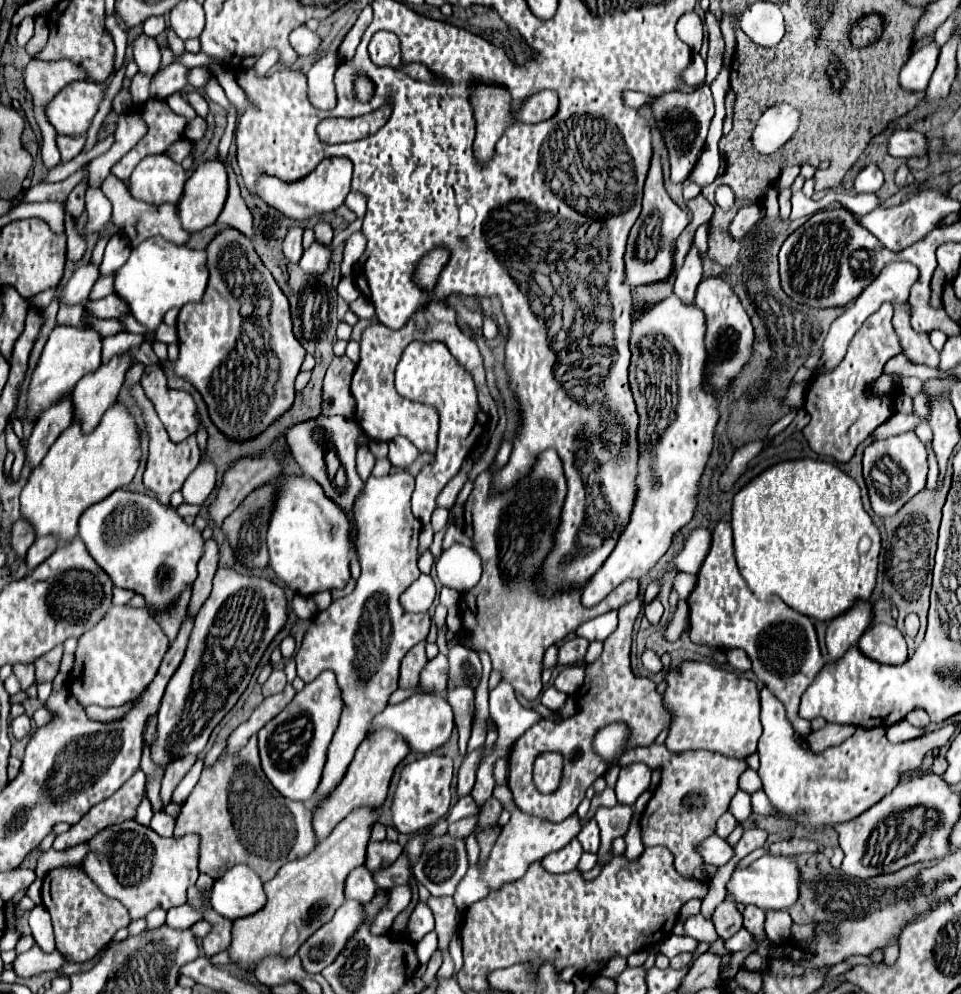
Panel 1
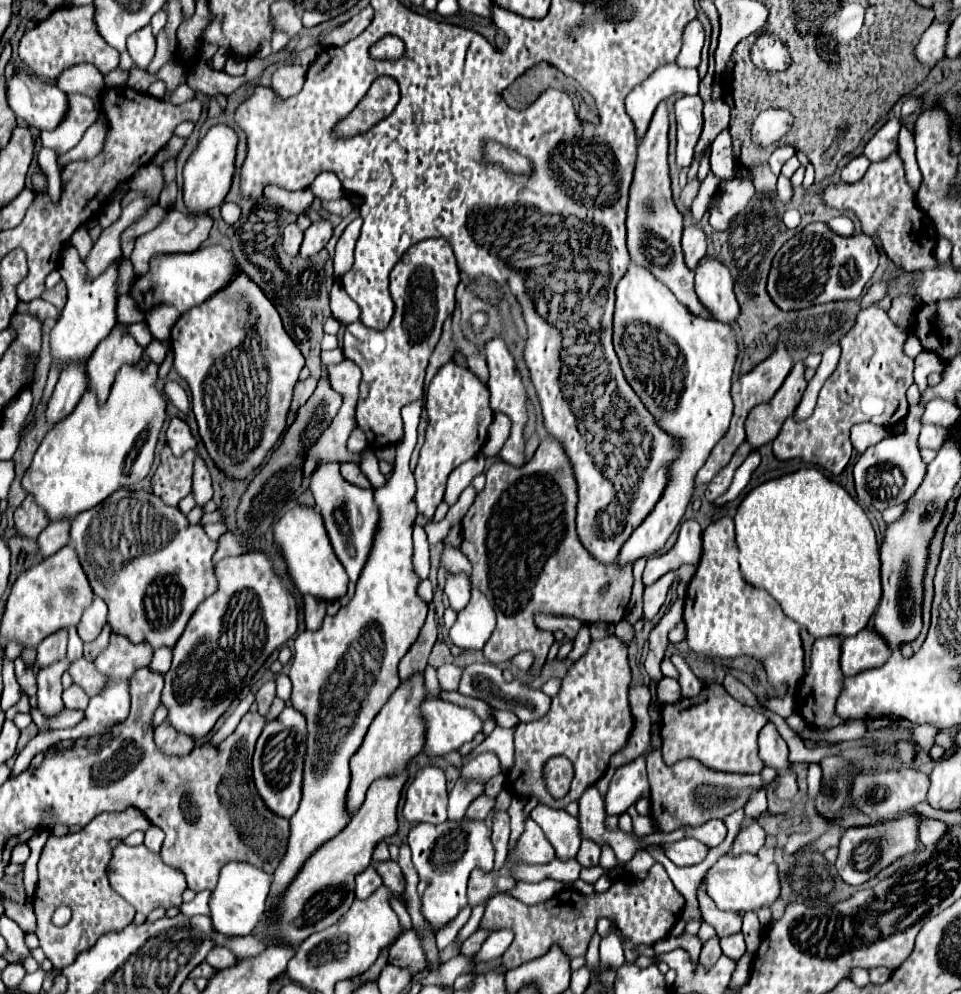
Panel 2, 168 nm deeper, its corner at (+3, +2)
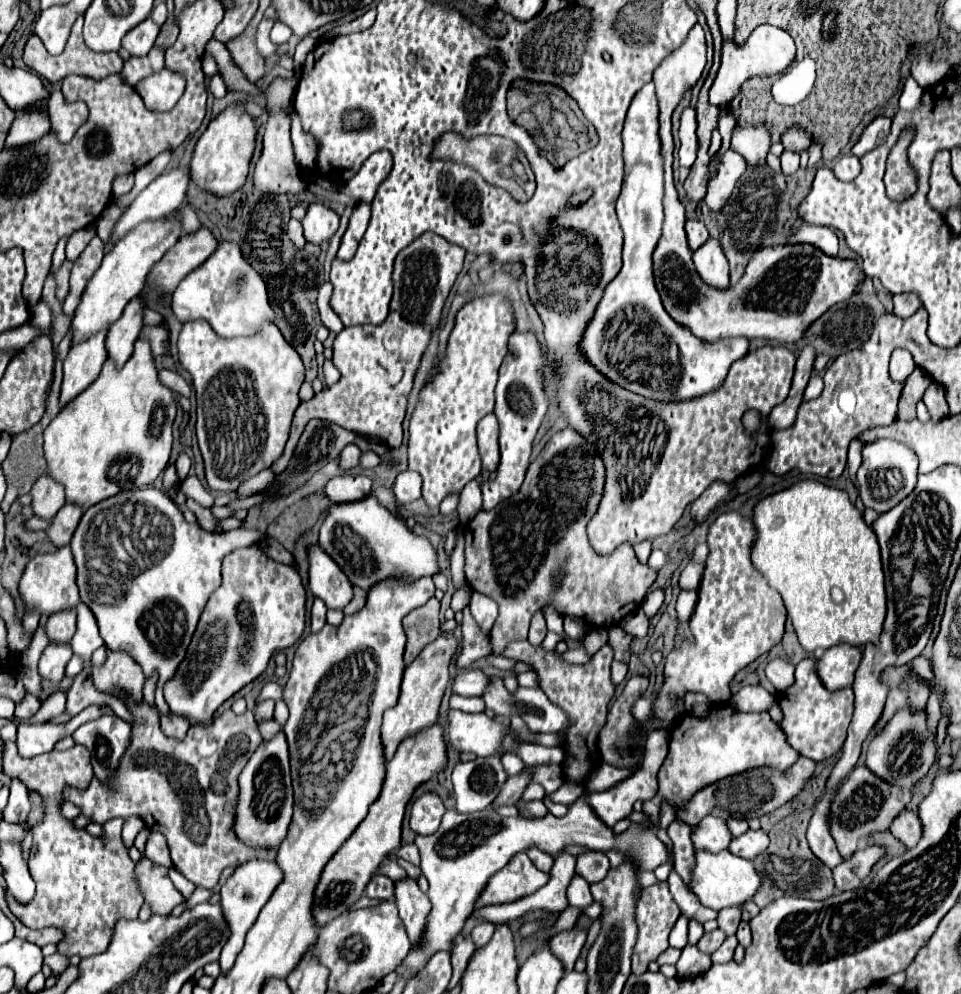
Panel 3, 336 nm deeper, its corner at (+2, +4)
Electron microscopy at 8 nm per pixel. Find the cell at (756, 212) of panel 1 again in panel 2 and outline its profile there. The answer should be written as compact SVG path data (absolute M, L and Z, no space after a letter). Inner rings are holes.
M732 176L720 182L720 196L710 208L710 226L714 230L726 230L732 218L750 202L754 196L752 182Z

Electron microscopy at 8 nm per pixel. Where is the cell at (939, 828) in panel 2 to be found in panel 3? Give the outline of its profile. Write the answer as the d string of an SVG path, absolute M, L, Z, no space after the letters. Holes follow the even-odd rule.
M901 812L901 814L893 820L893 824L891 824L889 830L891 830L893 836L899 838L907 848L913 848L913 846L921 840L921 836L923 836L923 826L921 826L921 820L919 820L919 816L917 816L915 812Z

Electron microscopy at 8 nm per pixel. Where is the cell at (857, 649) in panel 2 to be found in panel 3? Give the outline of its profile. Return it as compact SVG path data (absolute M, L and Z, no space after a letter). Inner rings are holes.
M837 644L819 658L817 672L829 690L839 690L853 684L861 660L863 660L861 648L851 644Z

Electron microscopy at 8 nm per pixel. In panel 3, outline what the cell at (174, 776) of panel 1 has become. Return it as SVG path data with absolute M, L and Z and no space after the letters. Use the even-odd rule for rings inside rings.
M169 714L169 716L161 716L161 728L167 736L175 738L175 740L183 740L187 730L191 728L189 720L185 720L183 716L177 714Z

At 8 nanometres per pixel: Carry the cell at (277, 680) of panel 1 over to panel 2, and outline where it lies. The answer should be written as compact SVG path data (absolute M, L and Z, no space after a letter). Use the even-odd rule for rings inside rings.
M266 682L266 684L258 690L258 694L256 694L256 704L258 704L258 714L262 714L262 718L266 718L274 696L276 696L276 686L274 686L274 682Z

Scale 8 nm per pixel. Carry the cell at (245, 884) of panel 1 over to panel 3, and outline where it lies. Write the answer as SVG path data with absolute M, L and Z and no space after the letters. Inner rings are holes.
M249 860L245 864L237 866L235 872L221 886L221 910L223 910L223 916L225 916L225 922L229 924L229 938L227 938L227 944L223 946L223 952L219 956L221 972L225 972L225 968L233 966L233 960L237 958L237 954L243 948L247 930L255 924L261 908L265 906L265 902L269 900L269 896L273 894L273 890L277 888L277 884L281 880L283 880L283 872L277 866L277 862Z

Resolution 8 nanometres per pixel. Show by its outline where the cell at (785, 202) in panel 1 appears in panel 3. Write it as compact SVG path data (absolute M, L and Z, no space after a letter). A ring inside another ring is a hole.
M755 126L755 128L735 128L733 130L731 148L745 158L749 168L757 168L757 166L765 164L769 146L771 146L769 132L765 128L761 128L761 126Z

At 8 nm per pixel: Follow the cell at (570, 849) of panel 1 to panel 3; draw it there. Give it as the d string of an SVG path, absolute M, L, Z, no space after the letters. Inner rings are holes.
M517 852L509 860L509 864L501 868L501 872L491 876L475 908L481 908L485 904L501 904L501 902L519 900L527 894L533 894L537 888L541 888L547 882L549 882L549 874L537 870L525 852Z

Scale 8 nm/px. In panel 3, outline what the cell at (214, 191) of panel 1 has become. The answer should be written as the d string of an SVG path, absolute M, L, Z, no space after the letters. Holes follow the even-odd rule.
M241 104L227 106L219 116L215 116L207 130L199 136L193 156L191 156L191 180L199 186L199 190L211 192L215 196L227 196L239 190L247 178L249 160L255 148L255 122L241 108Z

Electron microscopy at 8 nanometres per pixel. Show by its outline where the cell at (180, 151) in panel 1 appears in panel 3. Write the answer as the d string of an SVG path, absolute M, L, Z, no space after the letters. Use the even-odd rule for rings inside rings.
M181 170L165 172L159 178L155 178L121 214L121 218L115 222L113 232L105 244L105 252L111 252L113 246L125 238L135 226L147 220L157 220L169 214L171 210L179 208L185 192L187 192L189 178Z

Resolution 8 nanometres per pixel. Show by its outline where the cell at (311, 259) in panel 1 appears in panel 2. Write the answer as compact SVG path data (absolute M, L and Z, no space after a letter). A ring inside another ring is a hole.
M328 220L312 222L310 228L304 232L304 244L300 248L300 256L310 258L312 254L320 252L330 238L332 238L332 224Z

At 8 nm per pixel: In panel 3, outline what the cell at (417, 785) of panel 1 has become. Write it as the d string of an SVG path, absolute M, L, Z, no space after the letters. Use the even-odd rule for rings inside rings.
M423 792L411 806L411 828L415 834L433 834L445 814L443 800L435 792Z

